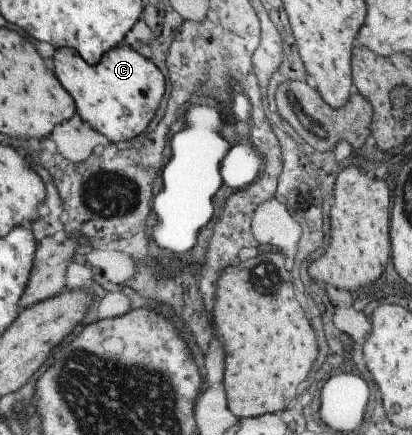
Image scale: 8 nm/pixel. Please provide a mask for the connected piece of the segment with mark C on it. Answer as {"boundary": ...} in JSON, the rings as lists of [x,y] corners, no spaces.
{"boundary":[[[130,46],[111,48],[95,65],[82,60],[72,48],[58,48],[52,60],[58,80],[76,102],[76,113],[111,143],[140,136],[152,122],[166,92],[166,80],[160,69]]]}

